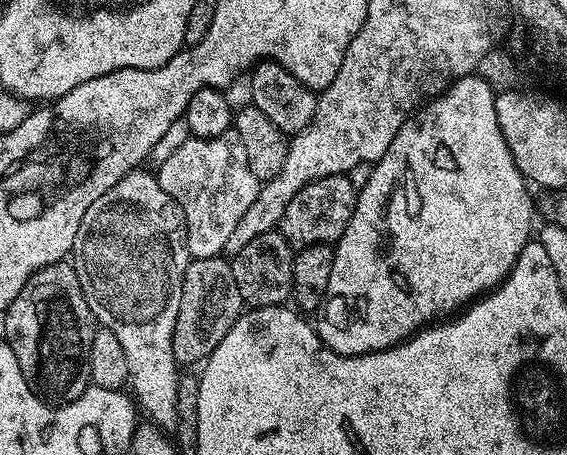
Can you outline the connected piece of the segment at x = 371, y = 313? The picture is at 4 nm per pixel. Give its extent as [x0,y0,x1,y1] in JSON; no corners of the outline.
[316,75,536,357]

